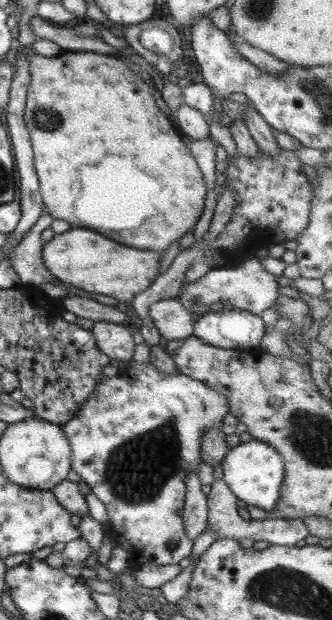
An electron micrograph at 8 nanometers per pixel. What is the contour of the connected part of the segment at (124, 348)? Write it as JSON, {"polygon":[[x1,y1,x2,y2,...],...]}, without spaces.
{"polygon":[[96,320,92,322,89,331,94,335,98,350,112,360,112,363,127,363,132,358,135,344,130,326]]}

